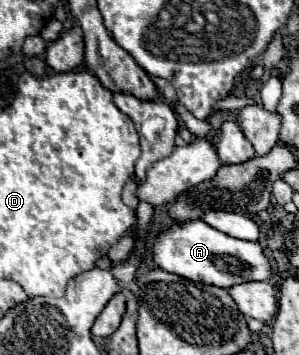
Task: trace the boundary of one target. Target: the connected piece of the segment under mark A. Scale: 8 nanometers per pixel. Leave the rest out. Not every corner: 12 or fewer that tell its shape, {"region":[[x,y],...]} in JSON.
{"region":[[202,220],[162,230],[152,260],[220,288],[268,280],[258,242]]}

